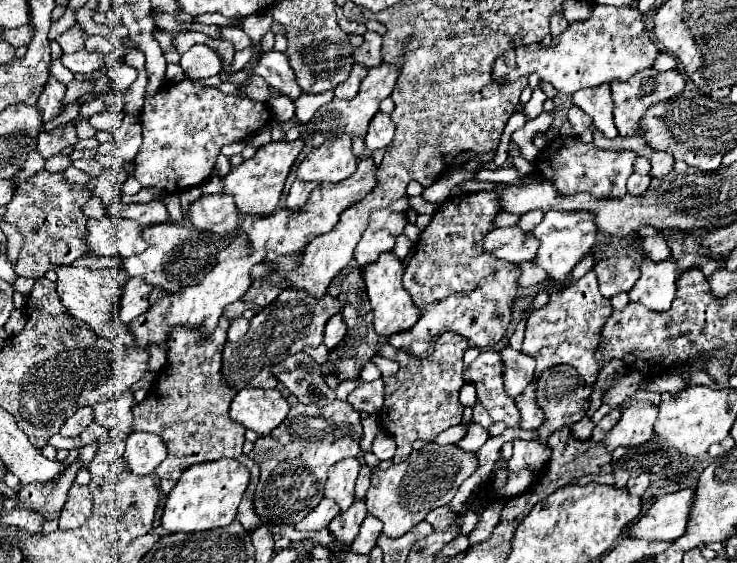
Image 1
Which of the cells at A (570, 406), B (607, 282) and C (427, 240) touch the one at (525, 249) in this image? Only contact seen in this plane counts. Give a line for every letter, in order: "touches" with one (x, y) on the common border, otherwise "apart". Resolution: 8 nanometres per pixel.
A: apart
B: apart
C: touches (492, 254)

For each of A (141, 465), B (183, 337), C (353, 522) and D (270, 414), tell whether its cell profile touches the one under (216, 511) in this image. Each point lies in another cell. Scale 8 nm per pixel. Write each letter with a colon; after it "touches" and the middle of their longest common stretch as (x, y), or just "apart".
A: apart
B: touches (220, 459)
C: apart
D: apart

